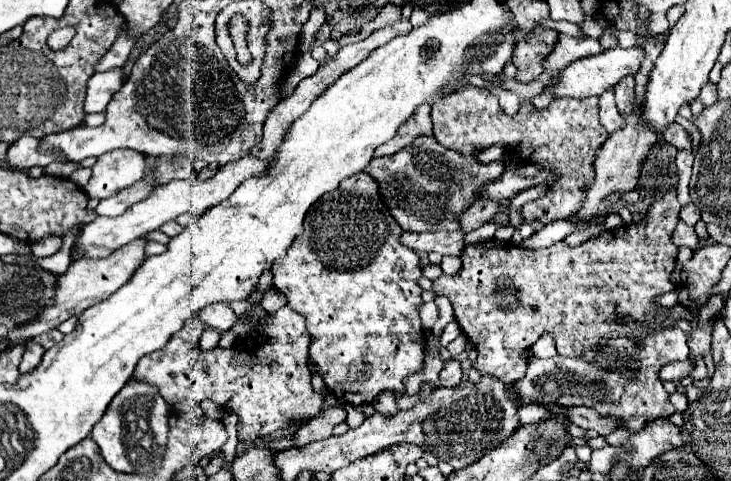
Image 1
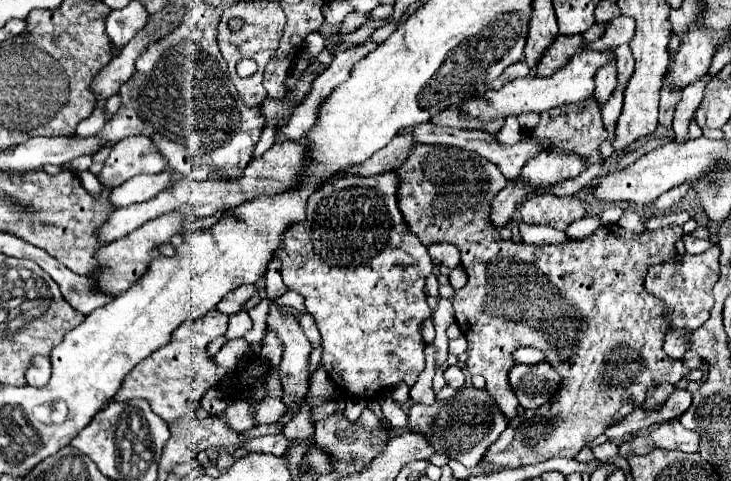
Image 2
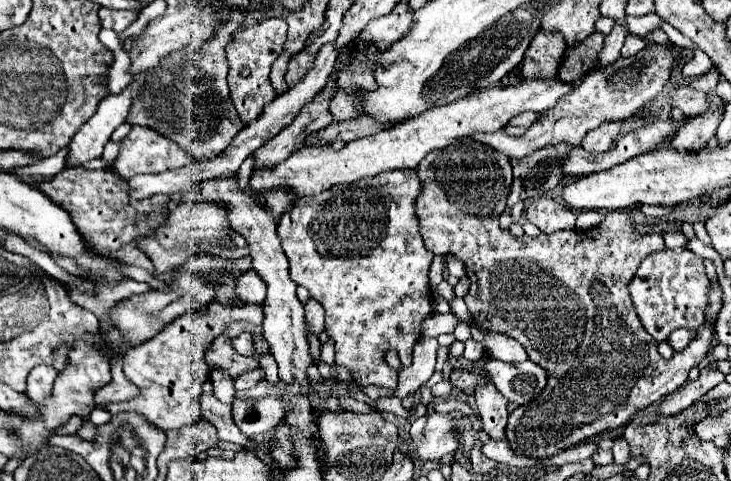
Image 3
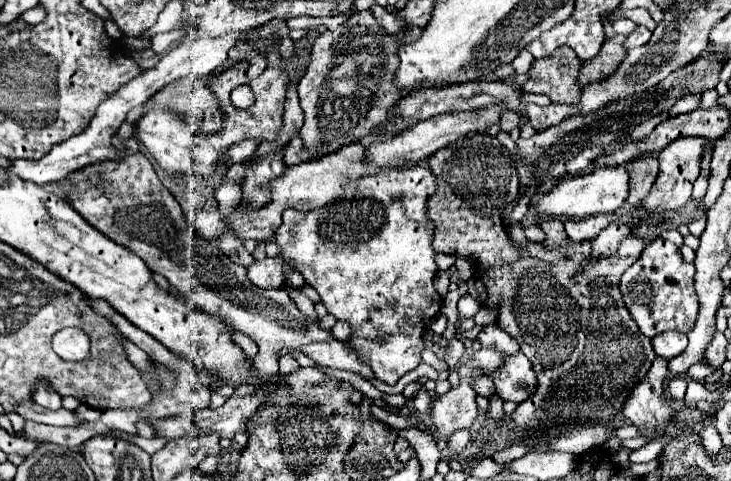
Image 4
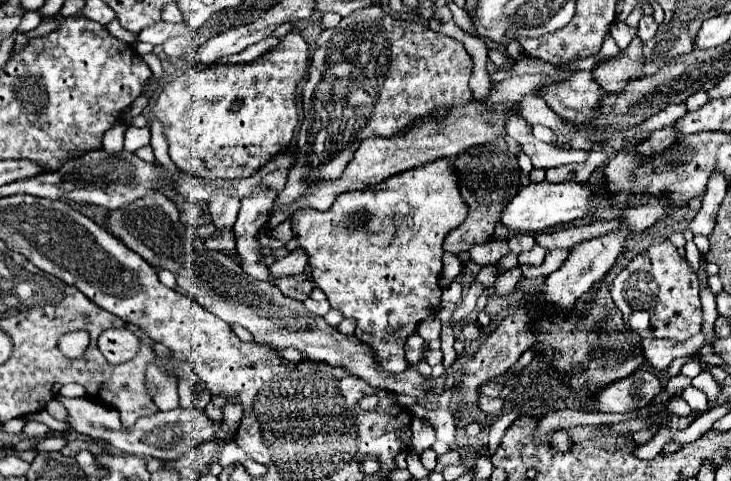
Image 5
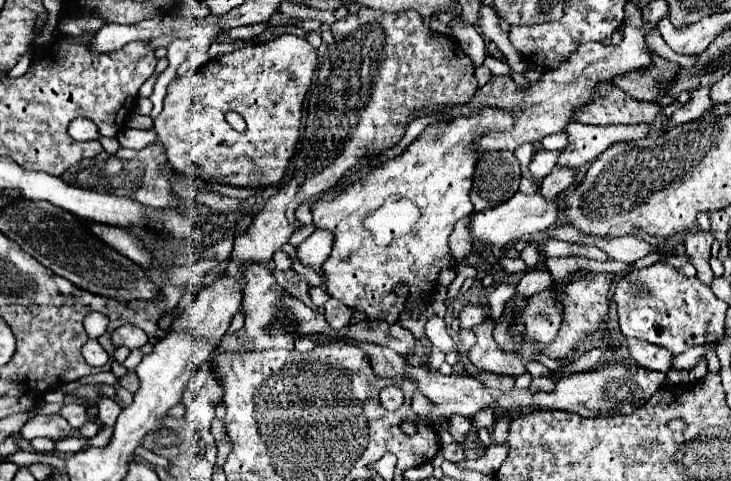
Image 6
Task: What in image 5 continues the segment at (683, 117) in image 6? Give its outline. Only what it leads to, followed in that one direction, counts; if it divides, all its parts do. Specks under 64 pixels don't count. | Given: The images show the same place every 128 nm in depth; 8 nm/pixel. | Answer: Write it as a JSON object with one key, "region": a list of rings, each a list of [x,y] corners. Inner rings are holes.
{"region":[[[666,126],[662,130],[656,130],[650,134],[650,138],[646,142],[640,142],[636,148],[634,148],[634,154],[636,156],[654,156],[654,154],[660,154],[664,152],[666,148],[670,148],[674,144],[676,136],[674,136],[674,126]]]}

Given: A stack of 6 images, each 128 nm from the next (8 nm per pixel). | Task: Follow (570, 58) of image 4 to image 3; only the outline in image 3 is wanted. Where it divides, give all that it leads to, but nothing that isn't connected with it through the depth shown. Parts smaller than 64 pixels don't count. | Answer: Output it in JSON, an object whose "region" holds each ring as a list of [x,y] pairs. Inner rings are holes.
{"region":[[[540,32],[532,38],[528,46],[528,56],[524,56],[522,76],[524,78],[558,78],[556,72],[566,52],[566,42],[560,32]]]}

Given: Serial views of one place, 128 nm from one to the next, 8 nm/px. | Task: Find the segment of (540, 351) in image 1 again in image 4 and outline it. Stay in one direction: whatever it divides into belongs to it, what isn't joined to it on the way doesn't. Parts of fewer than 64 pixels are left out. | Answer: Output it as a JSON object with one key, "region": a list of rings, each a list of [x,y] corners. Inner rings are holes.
{"region":[[[496,324],[484,326],[484,328],[478,332],[476,338],[480,340],[482,346],[494,348],[496,352],[502,352],[504,356],[514,356],[514,354],[520,350],[518,342],[516,342],[510,334],[506,334],[504,330],[500,330]]]}

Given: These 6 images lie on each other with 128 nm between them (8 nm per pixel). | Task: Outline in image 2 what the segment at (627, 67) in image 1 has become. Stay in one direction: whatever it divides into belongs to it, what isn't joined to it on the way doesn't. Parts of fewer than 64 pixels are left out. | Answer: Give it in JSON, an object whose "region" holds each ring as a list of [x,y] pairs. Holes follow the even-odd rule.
{"region":[[[584,50],[576,56],[572,56],[568,60],[566,66],[558,68],[552,76],[546,78],[536,78],[536,76],[526,76],[526,78],[516,78],[514,82],[506,84],[500,90],[484,90],[478,92],[476,96],[472,96],[468,102],[462,104],[462,112],[472,114],[474,118],[482,120],[482,122],[490,122],[496,118],[506,118],[510,114],[522,114],[522,112],[544,112],[550,108],[556,108],[560,104],[570,104],[570,102],[582,102],[588,96],[592,96],[594,92],[594,74],[598,68],[602,68],[604,64],[612,62],[616,56],[614,52],[592,52],[592,50]]]}

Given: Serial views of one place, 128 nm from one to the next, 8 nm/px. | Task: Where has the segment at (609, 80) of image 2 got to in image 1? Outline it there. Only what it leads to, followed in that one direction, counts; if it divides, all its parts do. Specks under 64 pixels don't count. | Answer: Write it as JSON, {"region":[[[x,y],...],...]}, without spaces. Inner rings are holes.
{"region":[[[606,92],[600,96],[600,124],[604,126],[608,136],[624,128],[624,118],[618,114],[618,108],[614,104],[614,92]]]}

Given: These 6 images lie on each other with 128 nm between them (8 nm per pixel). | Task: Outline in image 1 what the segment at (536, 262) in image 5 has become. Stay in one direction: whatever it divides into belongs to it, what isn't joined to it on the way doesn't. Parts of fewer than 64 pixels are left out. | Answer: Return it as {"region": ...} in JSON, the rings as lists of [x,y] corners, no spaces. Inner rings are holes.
{"region":[[[466,84],[460,92],[432,104],[434,138],[462,156],[472,156],[476,148],[502,146],[508,154],[516,154],[518,164],[536,164],[550,168],[558,178],[548,192],[524,204],[524,218],[534,230],[542,230],[548,222],[570,218],[584,202],[584,188],[592,184],[592,162],[606,140],[606,132],[598,120],[598,96],[590,98],[556,98],[548,108],[536,110],[532,102],[522,102],[514,116],[508,116],[494,94],[484,88]]]}

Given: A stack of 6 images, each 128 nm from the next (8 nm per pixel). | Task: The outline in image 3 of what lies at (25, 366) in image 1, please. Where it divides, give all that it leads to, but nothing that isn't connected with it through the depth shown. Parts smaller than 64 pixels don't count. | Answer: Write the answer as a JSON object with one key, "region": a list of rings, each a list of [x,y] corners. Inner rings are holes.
{"region":[[[36,366],[30,372],[30,376],[28,376],[28,390],[26,390],[26,394],[30,396],[30,400],[44,402],[46,396],[50,394],[50,388],[54,386],[56,374],[58,372],[52,366]]]}

